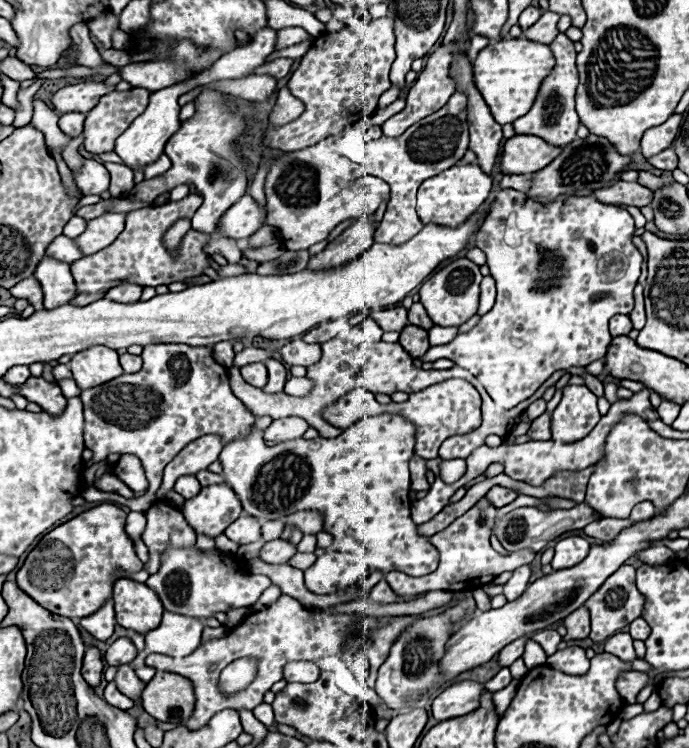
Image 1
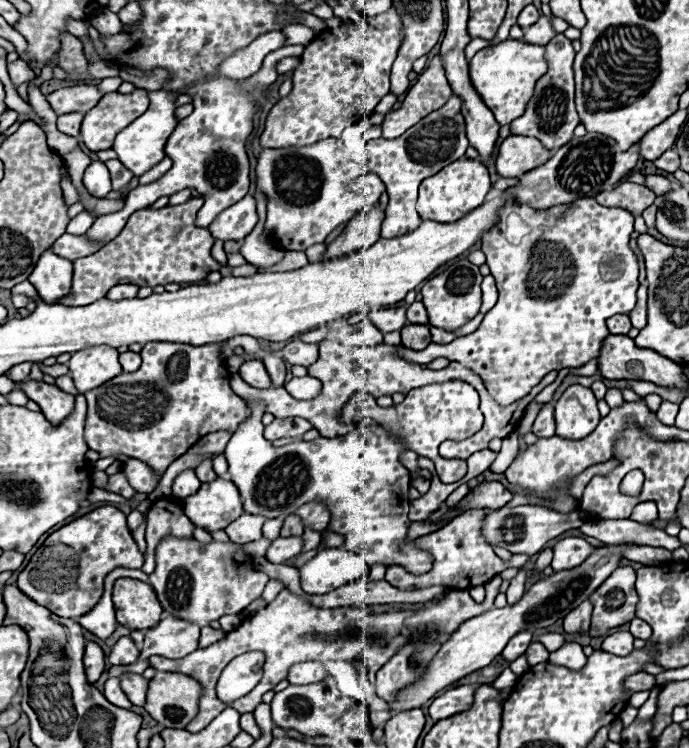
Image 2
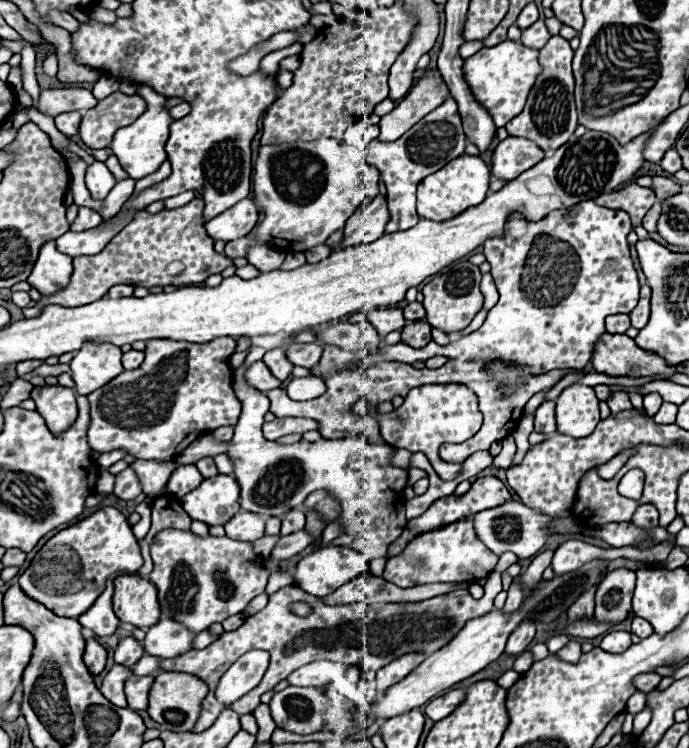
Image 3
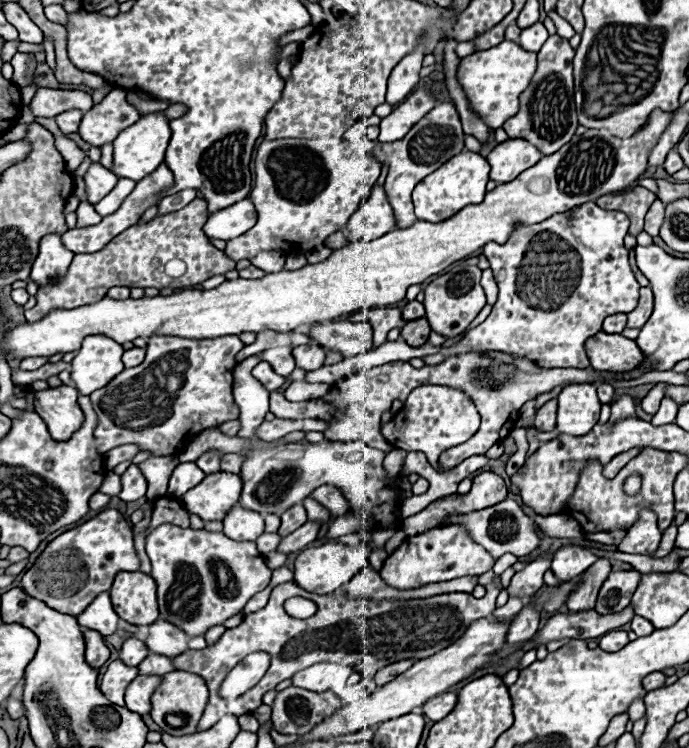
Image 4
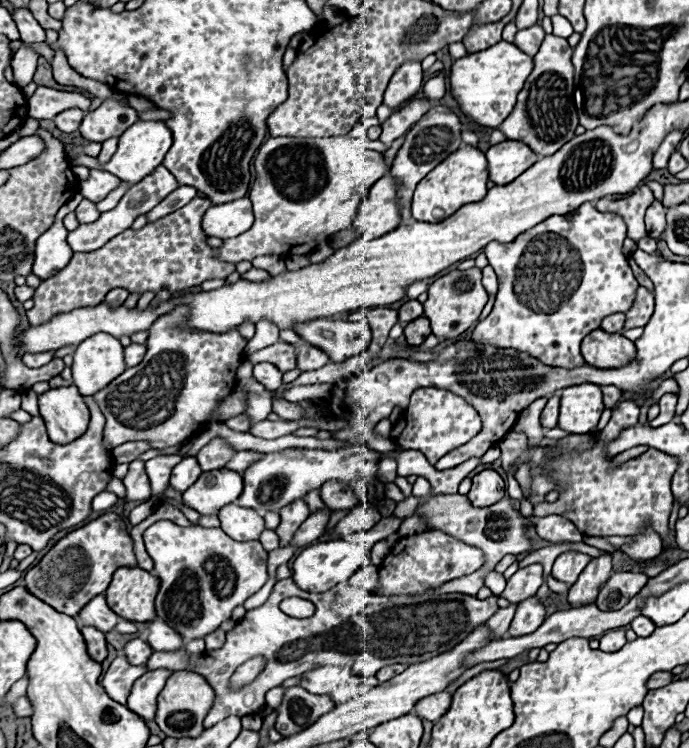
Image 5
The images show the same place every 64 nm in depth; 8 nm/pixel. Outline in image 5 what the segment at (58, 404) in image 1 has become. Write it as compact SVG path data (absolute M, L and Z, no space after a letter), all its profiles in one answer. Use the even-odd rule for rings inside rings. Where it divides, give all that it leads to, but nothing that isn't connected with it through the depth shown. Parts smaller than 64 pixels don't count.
M76 386L46 390L38 396L38 406L50 440L56 444L70 444L88 428L90 412Z

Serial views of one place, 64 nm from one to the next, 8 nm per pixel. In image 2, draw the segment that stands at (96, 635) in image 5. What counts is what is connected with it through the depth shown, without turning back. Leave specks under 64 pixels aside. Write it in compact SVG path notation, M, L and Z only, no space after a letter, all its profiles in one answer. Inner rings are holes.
M88 642L86 644L86 652L84 652L84 670L86 670L86 676L90 682L96 682L100 678L100 674L104 672L104 652L98 644L94 642Z

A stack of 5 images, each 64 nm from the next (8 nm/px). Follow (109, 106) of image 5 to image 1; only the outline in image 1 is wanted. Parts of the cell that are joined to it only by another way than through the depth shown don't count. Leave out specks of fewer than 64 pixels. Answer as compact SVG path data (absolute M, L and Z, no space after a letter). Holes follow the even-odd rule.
M132 88L126 92L110 92L106 96L100 98L100 102L88 112L86 122L84 122L84 148L92 154L106 154L106 152L114 152L114 142L116 136L120 136L120 132L124 132L124 128L128 128L128 124L132 124L132 120L136 116L140 116L140 112L144 112L144 108L148 106L148 98L150 98L150 90L146 88Z

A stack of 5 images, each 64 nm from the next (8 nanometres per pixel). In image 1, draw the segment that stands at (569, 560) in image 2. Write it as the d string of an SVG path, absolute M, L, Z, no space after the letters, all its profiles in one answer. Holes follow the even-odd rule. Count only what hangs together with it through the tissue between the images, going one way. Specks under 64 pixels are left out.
M580 536L564 538L556 544L556 554L554 554L554 560L552 560L552 568L554 570L572 568L572 566L580 564L580 560L584 560L588 550L590 550L590 544L584 538L580 538Z

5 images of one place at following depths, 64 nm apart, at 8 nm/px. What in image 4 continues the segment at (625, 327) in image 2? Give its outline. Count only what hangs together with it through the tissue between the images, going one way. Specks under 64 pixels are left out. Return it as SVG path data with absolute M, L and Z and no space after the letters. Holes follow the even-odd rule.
M612 314L604 320L604 332L612 332L612 334L620 334L626 328L626 314Z

